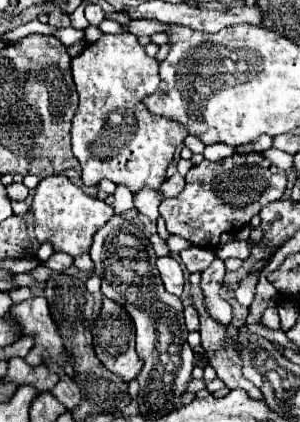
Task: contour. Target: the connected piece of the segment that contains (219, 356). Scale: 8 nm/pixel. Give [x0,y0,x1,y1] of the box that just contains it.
[190,273,264,401]

